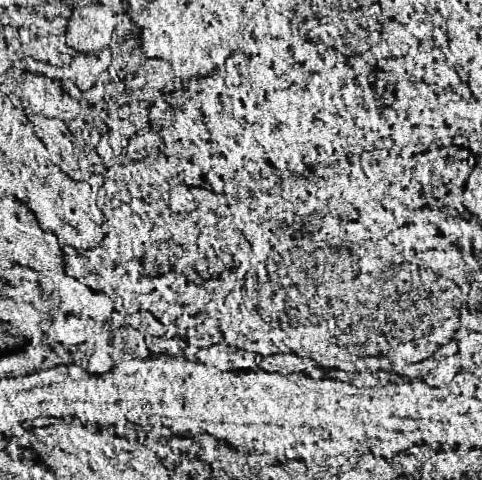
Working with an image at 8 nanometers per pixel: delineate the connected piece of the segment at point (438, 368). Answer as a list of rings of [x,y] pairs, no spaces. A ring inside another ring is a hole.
[[[457,355],[445,357],[441,363],[437,363],[431,371],[427,371],[427,373],[423,375],[423,381],[425,381],[427,385],[443,387],[459,367],[461,367],[461,361],[459,361]]]

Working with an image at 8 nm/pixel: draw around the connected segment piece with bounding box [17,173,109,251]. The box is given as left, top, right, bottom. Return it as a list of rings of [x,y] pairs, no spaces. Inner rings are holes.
[[[51,173],[47,175],[43,189],[37,197],[27,197],[25,191],[19,191],[17,197],[27,201],[29,211],[45,231],[53,233],[61,245],[69,245],[75,251],[83,251],[91,245],[97,245],[105,237],[105,233],[109,233],[109,229],[105,227],[105,215],[97,207],[95,193],[87,181],[75,181],[61,173]]]

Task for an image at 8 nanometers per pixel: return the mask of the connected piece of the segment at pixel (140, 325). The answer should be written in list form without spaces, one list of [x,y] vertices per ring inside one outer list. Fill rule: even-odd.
[[[137,311],[137,313],[129,315],[129,325],[133,329],[145,331],[145,333],[149,333],[153,337],[161,337],[163,335],[163,325],[157,319],[153,319],[153,315],[147,313],[147,311]]]

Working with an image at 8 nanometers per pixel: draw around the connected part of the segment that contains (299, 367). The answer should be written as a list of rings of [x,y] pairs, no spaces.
[[[281,351],[263,355],[259,357],[259,363],[257,363],[257,367],[263,371],[283,371],[283,373],[303,373],[313,365],[315,363],[307,357],[301,357],[295,353],[281,353]]]

